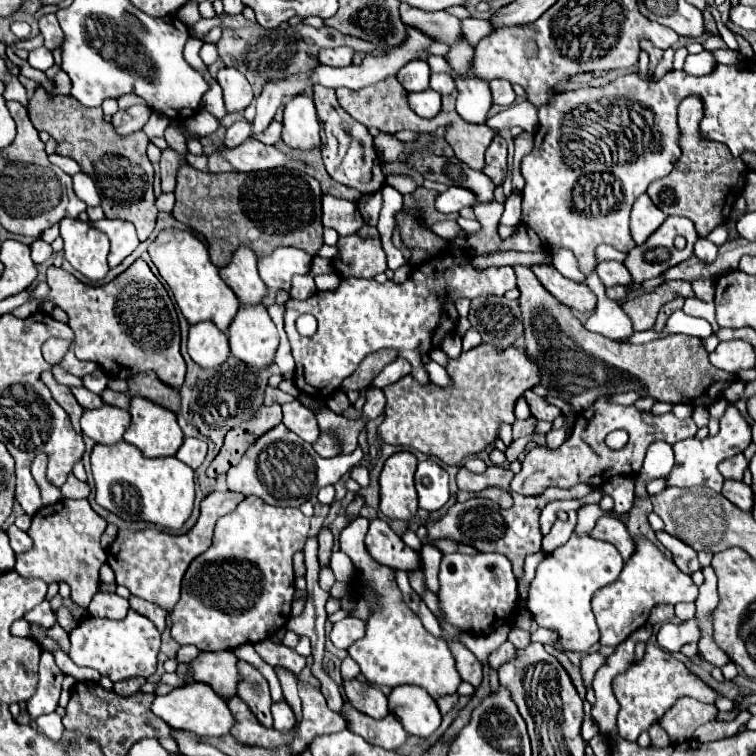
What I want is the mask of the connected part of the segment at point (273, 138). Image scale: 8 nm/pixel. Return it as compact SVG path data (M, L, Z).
M271 121L267 131L263 135L255 135L255 139L259 139L265 145L275 145L281 139L281 131L283 131L283 125L279 121Z

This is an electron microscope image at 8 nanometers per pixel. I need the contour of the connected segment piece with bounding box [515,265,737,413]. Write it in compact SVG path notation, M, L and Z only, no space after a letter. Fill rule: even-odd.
M515 265L515 273L517 273L517 287L521 291L519 297L519 305L521 305L521 313L523 313L523 323L525 323L525 343L527 343L527 357L539 367L539 377L541 377L541 385L547 389L549 395L553 397L561 397L565 403L571 403L573 409L585 411L587 405L591 405L595 399L599 399L599 395L615 395L615 393L625 393L625 391L635 391L641 397L653 397L655 401L665 401L671 405L677 403L687 403L687 405L707 405L703 403L709 397L709 405L721 397L721 393L733 383L737 381L737 375L733 373L725 373L717 367L713 367L709 363L709 353L703 347L699 337L691 337L691 335L683 335L683 333L675 333L675 335L667 335L661 339L655 339L647 345L627 345L627 343L619 343L619 341L611 341L599 333L591 333L587 331L581 321L571 313L571 309L563 307L563 303L559 303L553 295L547 295L547 291L543 291L543 285L539 283L539 279L535 279L533 271L529 267L523 265ZM593 361L593 369L595 363L599 363L605 371L605 377L599 381L595 377L591 377L589 373L589 365Z

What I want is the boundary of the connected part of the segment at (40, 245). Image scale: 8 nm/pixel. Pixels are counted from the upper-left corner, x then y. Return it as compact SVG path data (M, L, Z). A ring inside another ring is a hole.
M35 239L35 241L31 243L31 257L33 257L33 261L36 264L47 261L47 259L51 257L51 253L53 253L51 245L45 243L43 239Z

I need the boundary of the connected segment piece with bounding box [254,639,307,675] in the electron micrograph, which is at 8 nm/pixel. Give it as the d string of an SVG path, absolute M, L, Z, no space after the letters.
M270 639L254 644L254 648L271 667L287 667L295 675L307 665L307 657L301 657L294 649L285 645L275 644Z

